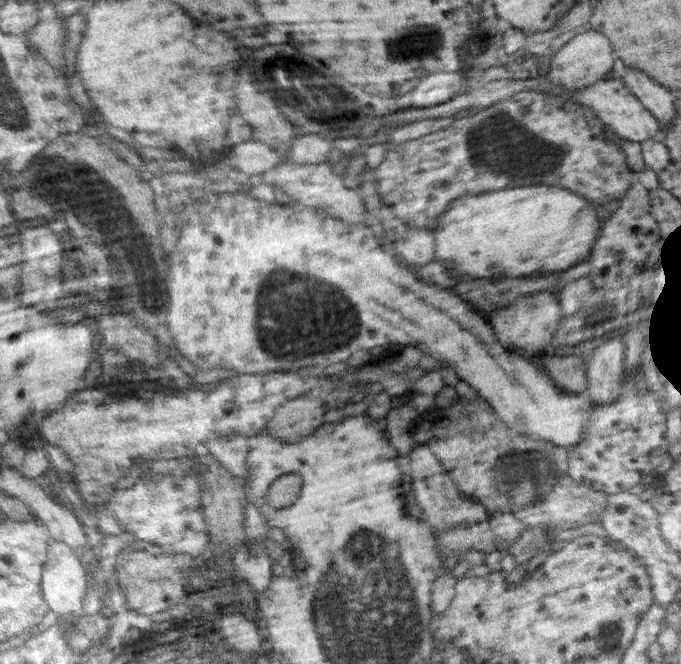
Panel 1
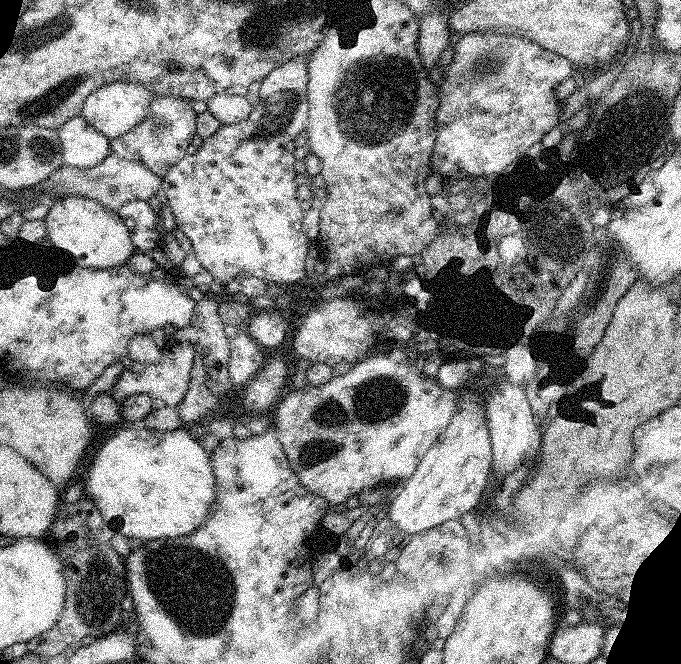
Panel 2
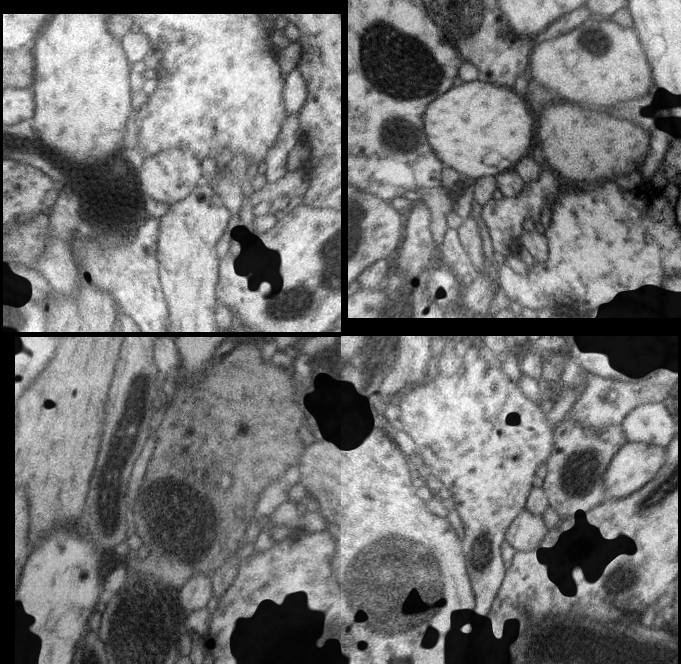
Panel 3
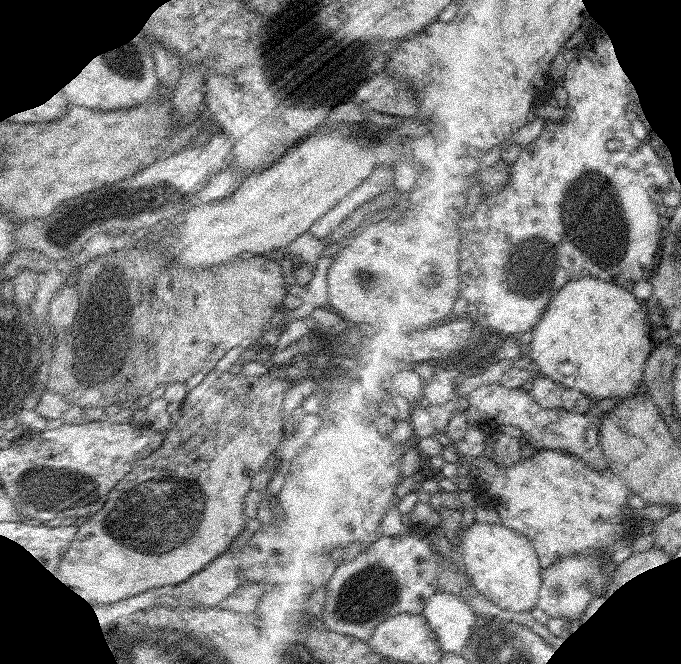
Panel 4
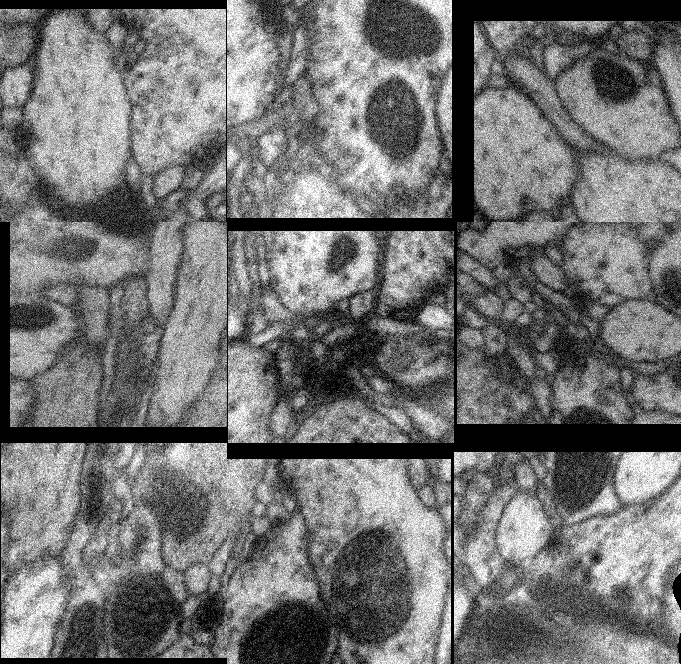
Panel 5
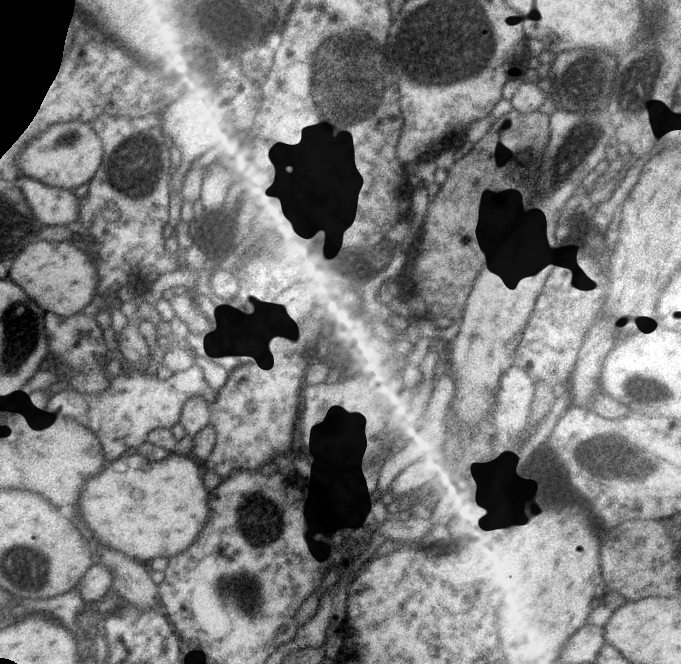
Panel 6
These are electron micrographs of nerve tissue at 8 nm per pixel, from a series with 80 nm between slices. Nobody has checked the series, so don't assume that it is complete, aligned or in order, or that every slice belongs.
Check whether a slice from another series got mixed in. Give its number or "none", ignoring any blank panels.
1

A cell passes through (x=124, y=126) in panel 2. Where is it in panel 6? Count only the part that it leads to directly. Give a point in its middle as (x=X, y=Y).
(x=65, y=155)

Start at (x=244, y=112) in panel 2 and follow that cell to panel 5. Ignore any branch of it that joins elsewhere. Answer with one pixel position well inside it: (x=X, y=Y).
(x=522, y=529)

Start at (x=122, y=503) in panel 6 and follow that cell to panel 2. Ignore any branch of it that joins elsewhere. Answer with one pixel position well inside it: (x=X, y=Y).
(x=149, y=483)

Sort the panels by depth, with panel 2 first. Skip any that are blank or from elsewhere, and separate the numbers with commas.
2, 3, 4, 5, 6

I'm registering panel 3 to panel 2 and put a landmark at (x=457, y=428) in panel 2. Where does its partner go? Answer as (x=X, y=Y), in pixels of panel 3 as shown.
(x=197, y=297)

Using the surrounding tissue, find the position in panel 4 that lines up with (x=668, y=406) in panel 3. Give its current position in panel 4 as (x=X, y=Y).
(x=472, y=629)

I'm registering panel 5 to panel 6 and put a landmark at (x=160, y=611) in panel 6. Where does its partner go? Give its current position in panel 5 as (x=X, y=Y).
(x=489, y=33)

